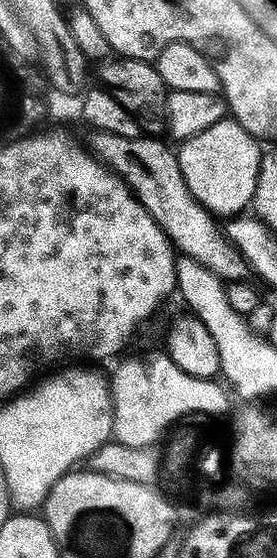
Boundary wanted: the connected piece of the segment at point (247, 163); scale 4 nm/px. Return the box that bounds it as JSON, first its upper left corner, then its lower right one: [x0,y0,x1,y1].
[177,117,261,216]

